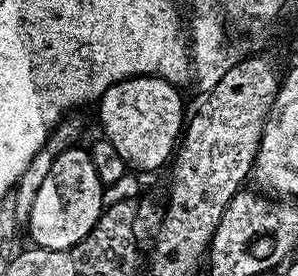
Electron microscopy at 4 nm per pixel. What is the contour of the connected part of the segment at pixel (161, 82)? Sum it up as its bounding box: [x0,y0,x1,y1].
[99,75,187,169]

